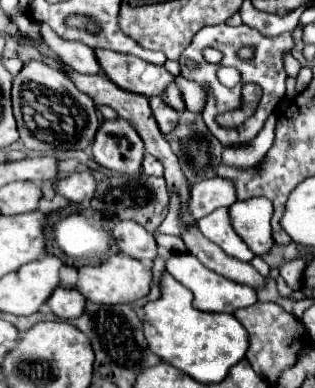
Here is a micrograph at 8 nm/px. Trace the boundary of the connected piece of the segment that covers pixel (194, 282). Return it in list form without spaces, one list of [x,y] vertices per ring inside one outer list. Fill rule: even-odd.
[[[183,252],[183,254],[171,254],[171,258],[167,260],[167,272],[177,280],[181,282],[185,288],[189,288],[195,298],[193,298],[193,306],[197,310],[203,310],[203,312],[229,312],[233,314],[235,310],[239,308],[247,308],[247,306],[253,306],[257,302],[257,294],[251,286],[245,286],[245,284],[239,284],[239,282],[233,282],[233,280],[227,280],[225,276],[205,268],[193,254],[189,252]]]

